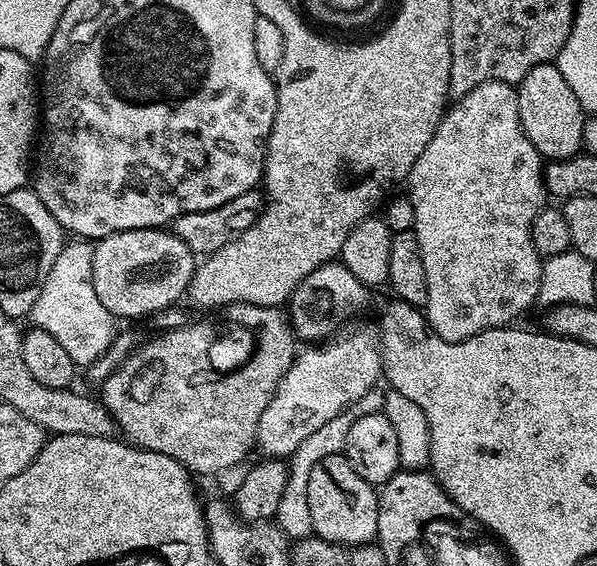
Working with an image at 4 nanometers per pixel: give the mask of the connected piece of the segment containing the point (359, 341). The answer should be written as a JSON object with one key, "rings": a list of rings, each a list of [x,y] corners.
{"rings":[[[369,327],[344,331],[328,341],[306,346],[309,347],[306,351],[305,348],[298,350],[291,369],[287,369],[283,381],[279,381],[279,389],[275,389],[275,397],[271,397],[271,405],[267,405],[263,417],[259,417],[256,446],[259,451],[261,447],[262,456],[274,459],[293,456],[311,433],[327,425],[331,417],[339,417],[339,413],[352,407],[363,393],[382,382],[378,332]]]}

